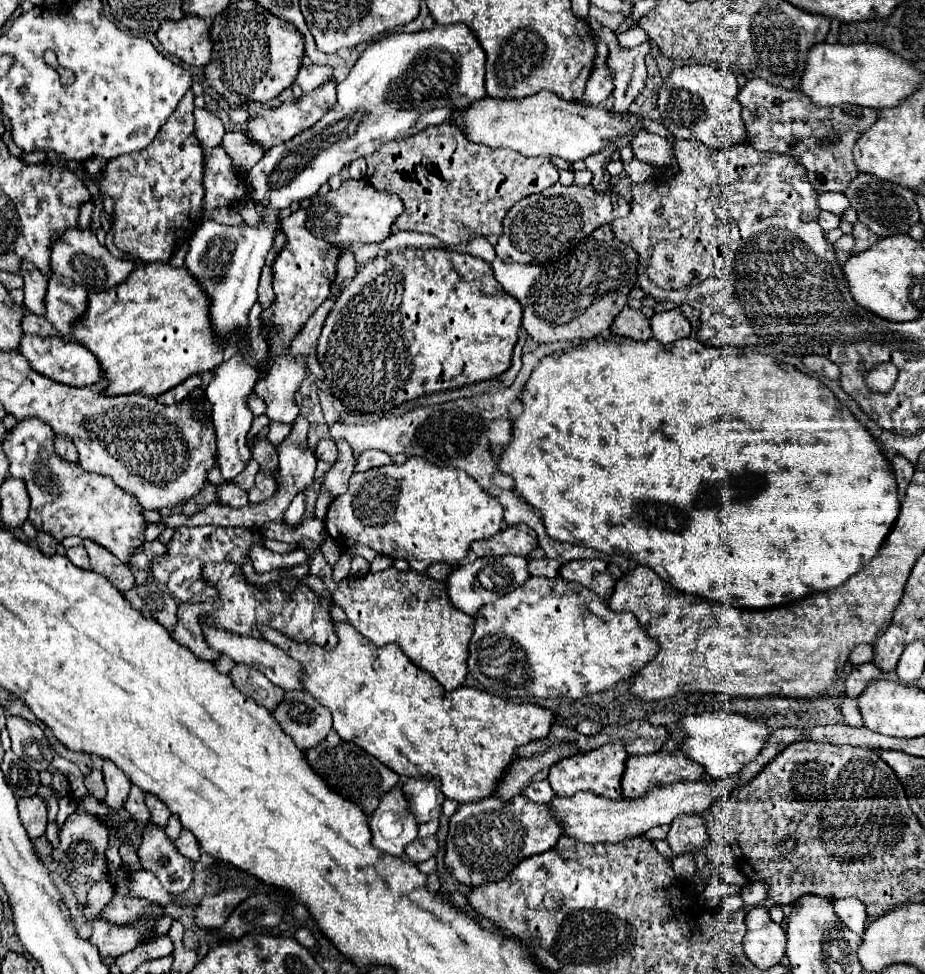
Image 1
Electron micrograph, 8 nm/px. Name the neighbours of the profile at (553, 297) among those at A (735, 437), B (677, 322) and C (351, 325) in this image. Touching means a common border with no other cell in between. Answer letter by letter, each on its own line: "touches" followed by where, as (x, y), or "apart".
A: touches (591, 337)
B: apart
C: touches (508, 293)

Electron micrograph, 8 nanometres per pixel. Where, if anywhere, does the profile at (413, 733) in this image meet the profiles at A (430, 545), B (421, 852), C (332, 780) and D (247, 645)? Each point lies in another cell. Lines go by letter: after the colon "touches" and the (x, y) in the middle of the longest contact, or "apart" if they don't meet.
A: apart
B: apart
C: touches (368, 753)
D: touches (290, 657)

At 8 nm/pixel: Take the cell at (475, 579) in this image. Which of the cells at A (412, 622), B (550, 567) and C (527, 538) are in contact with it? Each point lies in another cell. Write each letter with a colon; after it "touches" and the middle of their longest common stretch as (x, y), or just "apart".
A: touches (454, 604)
B: touches (527, 567)
C: touches (503, 555)

